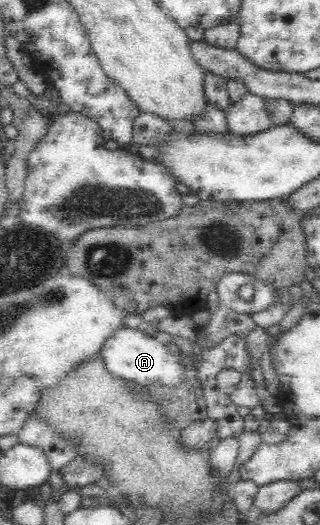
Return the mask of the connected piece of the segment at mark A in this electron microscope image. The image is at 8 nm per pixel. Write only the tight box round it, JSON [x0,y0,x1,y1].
[98,327,186,387]

